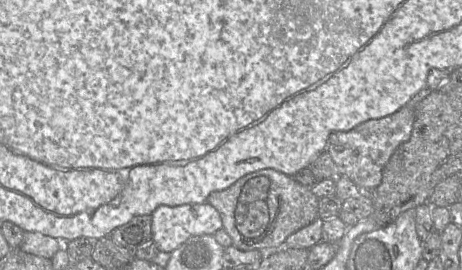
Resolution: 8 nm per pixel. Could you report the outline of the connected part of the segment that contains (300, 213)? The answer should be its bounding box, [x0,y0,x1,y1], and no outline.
[206,168,319,252]

